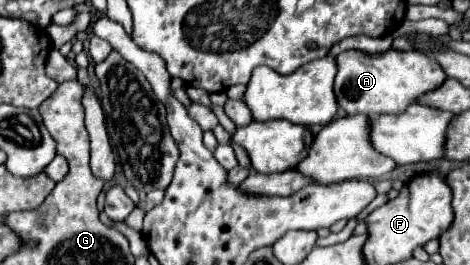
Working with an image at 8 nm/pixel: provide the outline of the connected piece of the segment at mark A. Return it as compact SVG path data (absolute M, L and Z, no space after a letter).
M389 48L381 54L367 54L361 50L341 52L337 58L337 76L335 76L335 98L337 104L347 114L399 114L409 104L415 102L413 96L421 96L431 88L437 88L447 76L439 68L439 64L417 50L395 50Z

